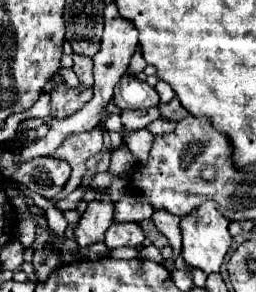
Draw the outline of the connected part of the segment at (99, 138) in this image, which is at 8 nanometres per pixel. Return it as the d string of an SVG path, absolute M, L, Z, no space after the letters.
M95 128L93 132L81 132L81 134L67 136L67 138L63 140L63 144L61 144L57 150L53 150L53 152L49 154L49 156L53 156L53 158L65 160L65 162L71 166L71 170L73 170L73 174L71 174L71 182L61 190L61 196L57 196L57 200L63 198L63 196L67 196L69 192L73 192L75 188L81 186L81 180L83 180L83 162L87 162L93 154L99 154L101 148L103 148L103 134L101 134L99 128Z

